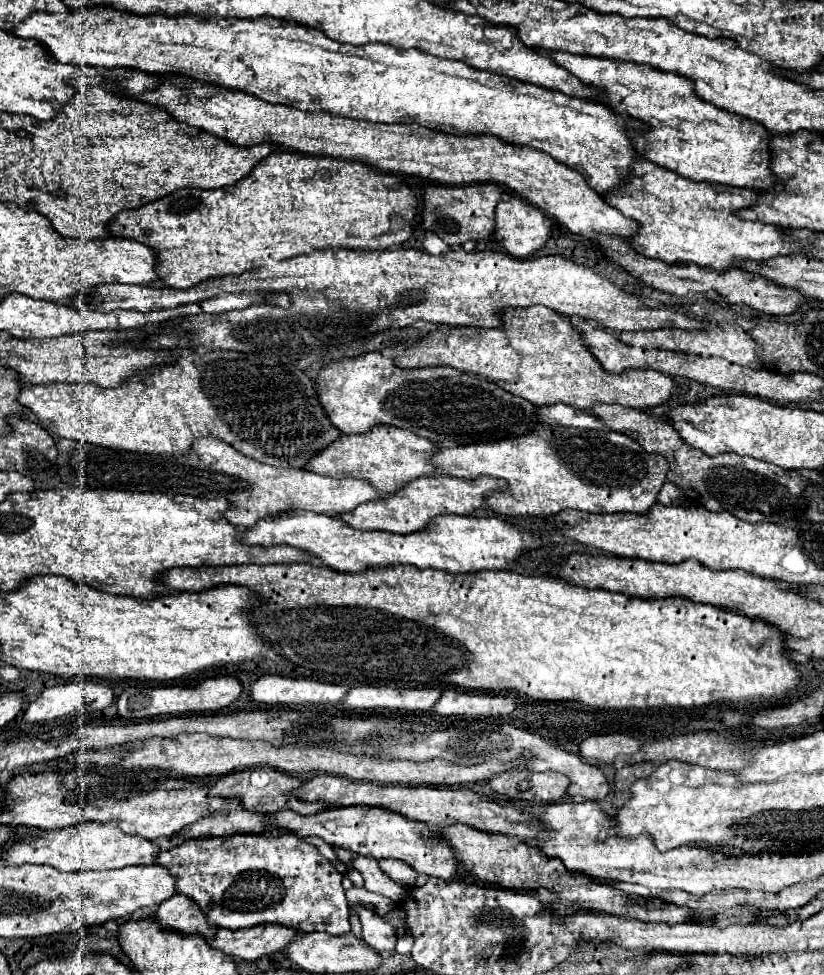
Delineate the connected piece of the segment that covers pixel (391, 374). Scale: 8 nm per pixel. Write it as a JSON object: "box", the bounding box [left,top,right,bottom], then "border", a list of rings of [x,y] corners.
{"box":[317,352,539,446],"border":[[[367,352],[357,358],[343,358],[339,362],[327,364],[319,372],[317,392],[331,422],[345,434],[355,434],[355,432],[365,434],[373,426],[389,424],[395,428],[411,430],[443,446],[465,446],[465,444],[477,444],[477,442],[493,442],[493,440],[527,436],[539,424],[535,404],[499,388],[495,382],[459,372],[451,366],[435,366],[435,368],[419,368],[419,370],[397,368],[395,360],[383,356],[381,352]]]}

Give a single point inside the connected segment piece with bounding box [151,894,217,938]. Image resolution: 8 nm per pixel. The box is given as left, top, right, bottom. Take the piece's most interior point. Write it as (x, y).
(178, 913)

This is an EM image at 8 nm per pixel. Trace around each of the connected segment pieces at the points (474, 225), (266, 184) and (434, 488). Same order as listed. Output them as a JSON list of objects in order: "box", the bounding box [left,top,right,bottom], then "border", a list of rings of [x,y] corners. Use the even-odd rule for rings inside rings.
[{"box":[423,184,503,246],"border":[[[497,184],[467,186],[429,186],[423,194],[423,228],[443,238],[449,246],[461,246],[467,240],[485,240],[495,230],[495,206],[503,196]]]},{"box":[109,150,417,288],"border":[[[275,150],[261,160],[249,176],[233,188],[217,190],[177,190],[163,200],[155,200],[137,210],[119,212],[109,222],[113,236],[137,240],[159,252],[157,274],[169,288],[191,288],[207,278],[227,274],[239,276],[245,270],[255,270],[275,264],[285,258],[295,258],[317,248],[347,248],[347,250],[389,250],[407,242],[413,234],[413,218],[417,214],[417,196],[395,174],[379,172],[363,162],[307,156],[293,150]]]},{"box":[341,474,509,534],"border":[[[437,474],[431,478],[427,476],[423,480],[413,480],[411,484],[407,484],[407,488],[403,488],[403,492],[383,496],[381,500],[375,502],[365,502],[355,510],[343,514],[341,520],[345,520],[349,526],[357,530],[385,530],[391,534],[411,534],[423,530],[427,524],[431,524],[431,518],[435,520],[437,516],[473,514],[477,508],[485,504],[485,496],[491,490],[507,490],[507,488],[509,488],[507,482],[497,478],[465,480],[465,478],[451,478],[445,474]]]}]

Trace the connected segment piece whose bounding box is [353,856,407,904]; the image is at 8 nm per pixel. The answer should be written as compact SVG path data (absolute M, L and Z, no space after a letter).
M355 856L353 864L355 864L355 868L361 872L361 876L363 876L363 880L365 880L365 888L367 888L369 892L387 896L387 898L391 898L395 904L399 904L399 902L405 900L407 890L405 890L403 886L397 886L387 874L383 874L383 872L379 870L375 858Z

